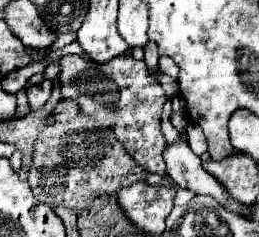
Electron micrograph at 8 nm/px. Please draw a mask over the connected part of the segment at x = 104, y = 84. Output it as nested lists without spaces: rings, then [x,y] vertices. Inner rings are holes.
[[[66,55],[60,59],[60,93],[64,99],[74,99],[80,105],[80,113],[88,115],[96,121],[100,121],[106,127],[114,127],[116,137],[120,139],[120,143],[124,145],[124,149],[148,171],[152,173],[166,173],[166,165],[162,159],[162,149],[166,145],[166,139],[160,131],[160,115],[162,115],[162,107],[166,103],[166,95],[160,87],[160,83],[156,81],[156,77],[152,79],[152,75],[148,73],[148,67],[144,61],[136,61],[134,57],[116,57],[110,63],[92,63],[88,59],[82,59],[78,55]]]

